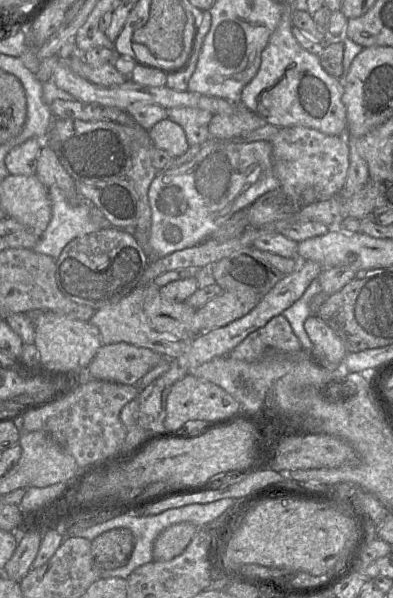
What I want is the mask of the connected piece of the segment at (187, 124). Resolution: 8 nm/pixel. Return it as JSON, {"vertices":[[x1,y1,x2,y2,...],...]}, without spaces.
{"vertices":[[177,107,167,109,167,114,169,120,183,128,190,146,204,144,210,138,209,123,213,114,209,111,191,107]]}

